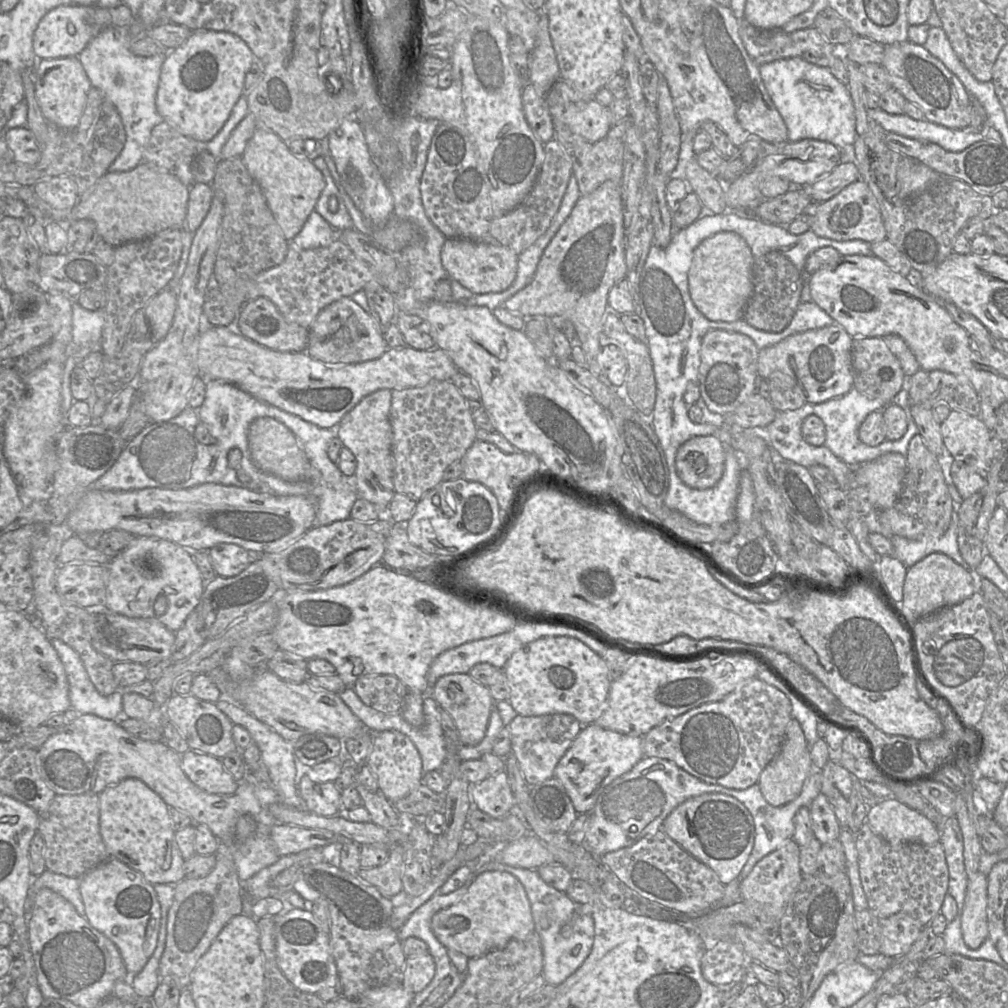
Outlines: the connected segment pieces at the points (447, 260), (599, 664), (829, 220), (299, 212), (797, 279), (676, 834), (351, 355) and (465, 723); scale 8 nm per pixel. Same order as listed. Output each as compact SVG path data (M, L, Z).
M446 238L441 248L441 263L452 279L473 294L497 293L506 290L515 280L518 255L502 244L491 245L471 239Z
M550 636L537 639L516 651L503 668L509 686L509 703L521 716L569 714L581 725L593 723L607 703L612 679L602 657L584 643L569 636Z
M861 179L849 184L831 199L819 203L810 230L819 237L835 241L863 240L874 243L886 239L878 203Z
M259 125L248 141L242 160L250 175L260 185L273 217L285 239L291 241L302 229L325 187L322 173L307 158L293 154L288 142Z
M770 251L754 258L753 284L754 290L746 305L743 320L762 331L781 332L790 324L801 302L804 285L801 273L781 252Z
M706 793L686 800L668 815L662 830L713 870L723 885L740 875L755 840L755 824L750 811L736 798L722 793Z
M341 297L323 308L308 332L307 354L325 364L347 365L381 357L388 349L376 322L350 297Z
M448 674L440 677L432 688L432 697L455 722L460 736L460 744L474 746L485 737L494 699L489 687L478 683L469 674Z

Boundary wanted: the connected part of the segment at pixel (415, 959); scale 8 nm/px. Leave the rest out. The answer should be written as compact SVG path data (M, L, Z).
M430 952L406 958L401 983L413 993L422 991L433 979L435 962Z

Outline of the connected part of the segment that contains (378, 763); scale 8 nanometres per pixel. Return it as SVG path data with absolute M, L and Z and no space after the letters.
M399 731L374 733L366 764L377 778L380 793L391 802L407 796L422 783L424 772L419 751L411 739Z

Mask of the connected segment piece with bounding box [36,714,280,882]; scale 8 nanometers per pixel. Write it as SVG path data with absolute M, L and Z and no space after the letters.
M81 714L73 722L59 727L58 732L37 749L38 771L56 795L100 794L108 786L126 778L137 778L156 792L169 807L189 815L194 824L206 825L218 841L225 844L234 844L233 835L238 819L250 814L257 822L256 831L238 848L235 845L235 863L241 882L280 858L270 837L271 827L277 821L270 815L268 807L279 801L271 785L239 782L232 795L210 794L185 775L181 768L181 754L163 741L151 742L131 735L118 721L94 714Z

